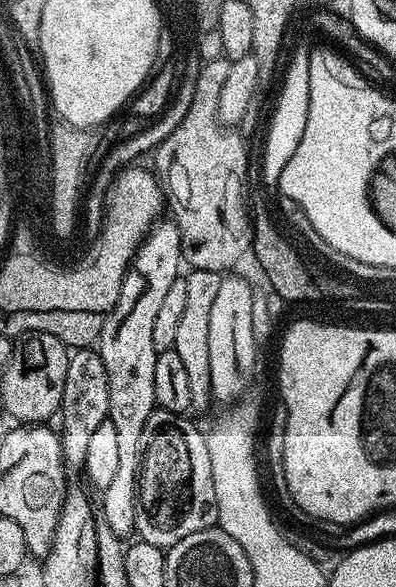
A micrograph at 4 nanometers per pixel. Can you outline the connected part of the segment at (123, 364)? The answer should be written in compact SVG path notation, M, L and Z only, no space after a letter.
M170 220L159 221L135 252L130 269L124 276L120 296L112 312L107 314L96 343L98 355L104 360L104 368L108 372L108 420L116 427L119 442L118 471L112 484L101 491L103 510L109 527L123 540L129 539L136 530L138 471L142 469L144 424L148 424L148 416L156 409L152 379L156 373L159 350L152 344L152 323L156 320L168 288L179 281L178 269L183 269L183 266L182 241L177 225Z

